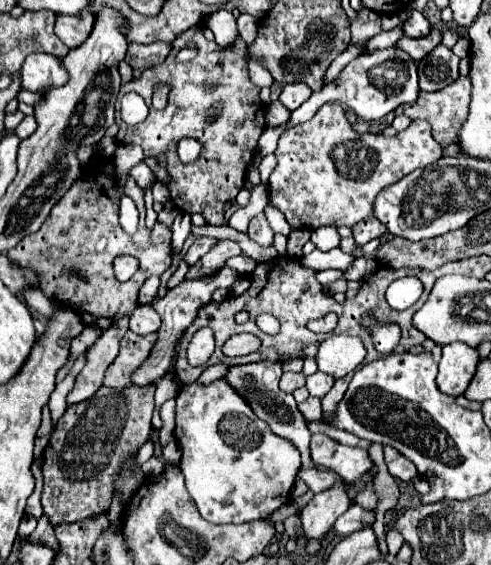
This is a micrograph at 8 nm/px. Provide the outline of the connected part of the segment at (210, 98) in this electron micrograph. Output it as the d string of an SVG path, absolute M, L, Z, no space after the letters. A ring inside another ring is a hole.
M193 26L181 32L171 46L173 48L169 52L169 58L165 58L161 66L149 68L141 74L139 80L131 80L121 86L121 94L135 90L145 98L145 102L151 102L153 86L157 86L157 82L165 82L171 88L167 106L163 110L151 108L147 120L135 126L125 124L117 110L117 140L121 144L139 144L145 156L157 156L159 152L165 152L167 172L173 178L173 184L169 184L173 202L183 212L199 212L205 216L207 224L219 226L223 224L225 202L235 200L245 184L247 166L255 156L257 140L265 130L265 106L259 102L259 88L249 82L245 58L247 44L241 40L241 36L233 46L229 46L229 50L221 50L217 42L209 42L203 36L201 26ZM187 42L197 44L199 54L191 62L177 64L175 56ZM185 136L201 140L205 150L197 162L183 166L177 156L177 142Z

